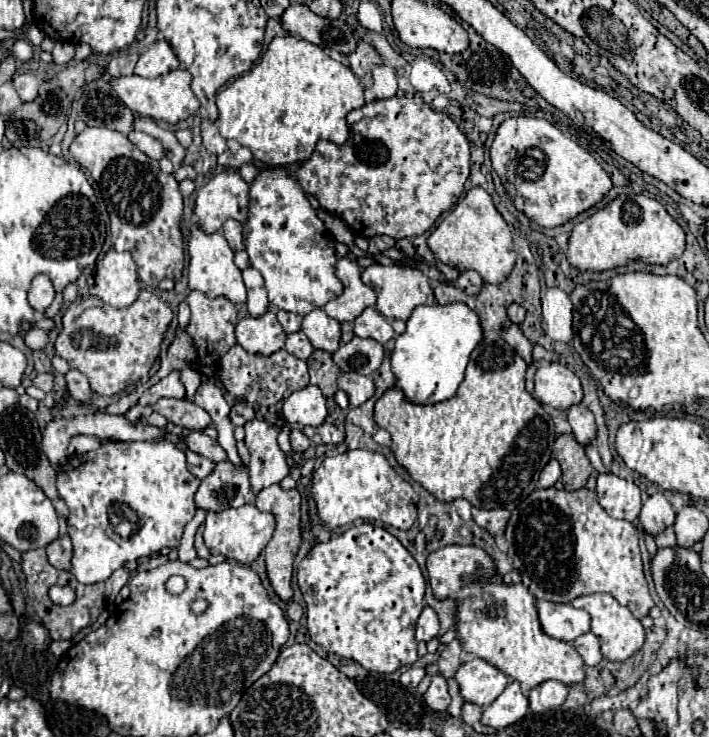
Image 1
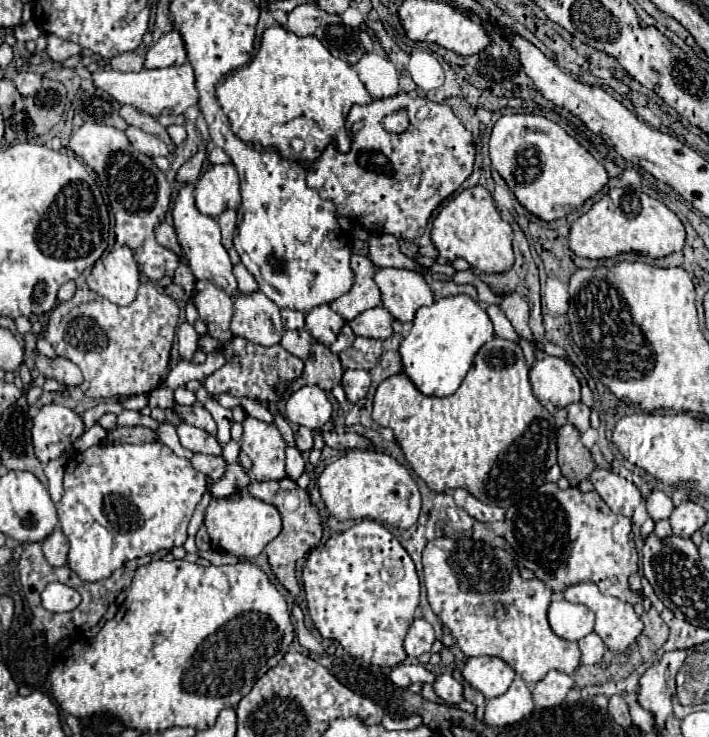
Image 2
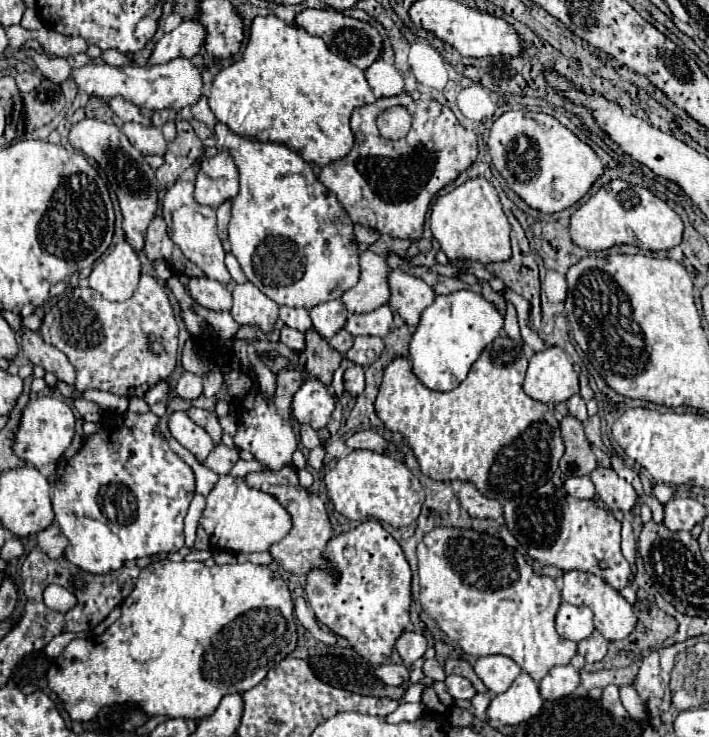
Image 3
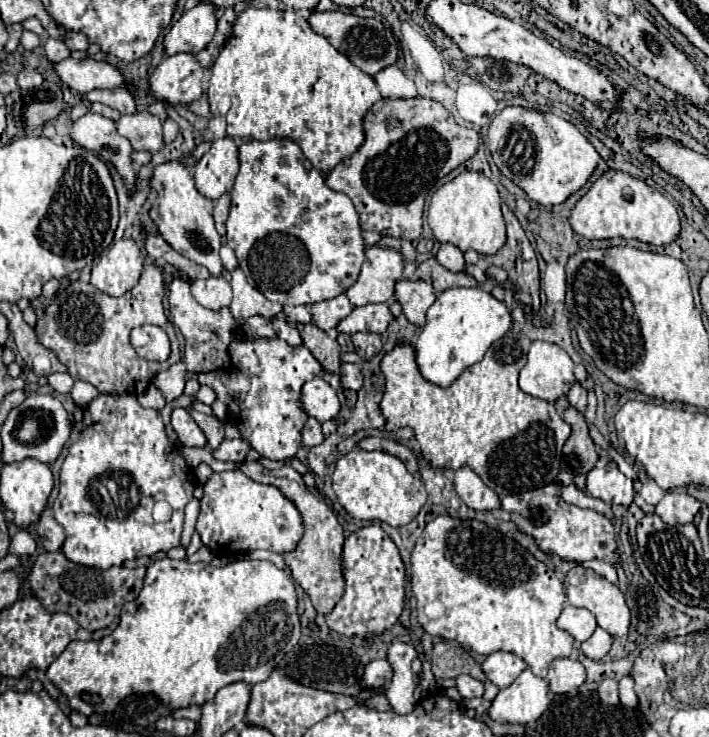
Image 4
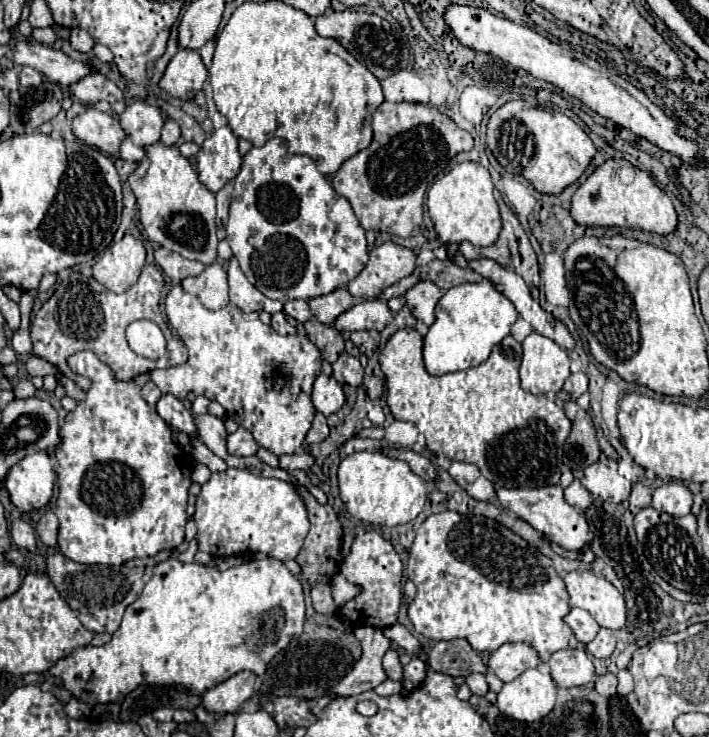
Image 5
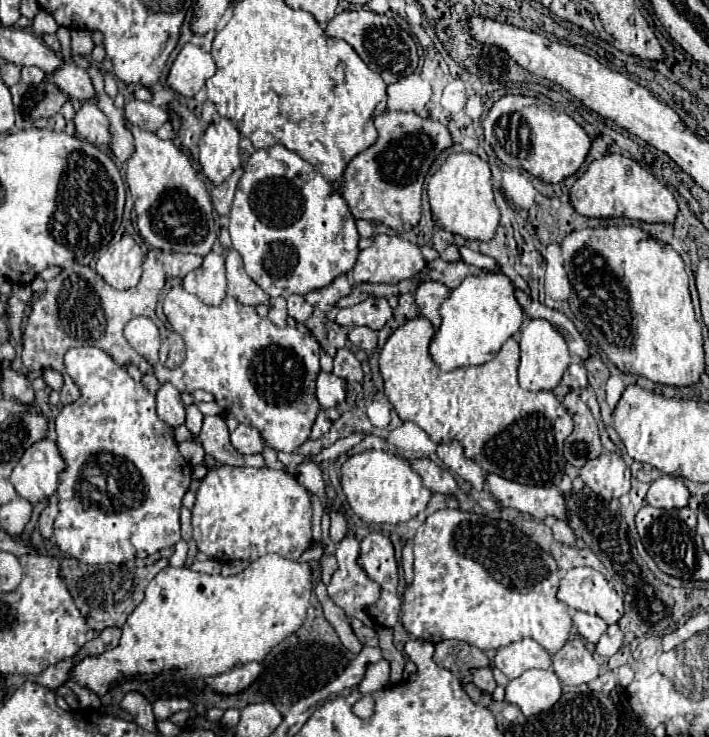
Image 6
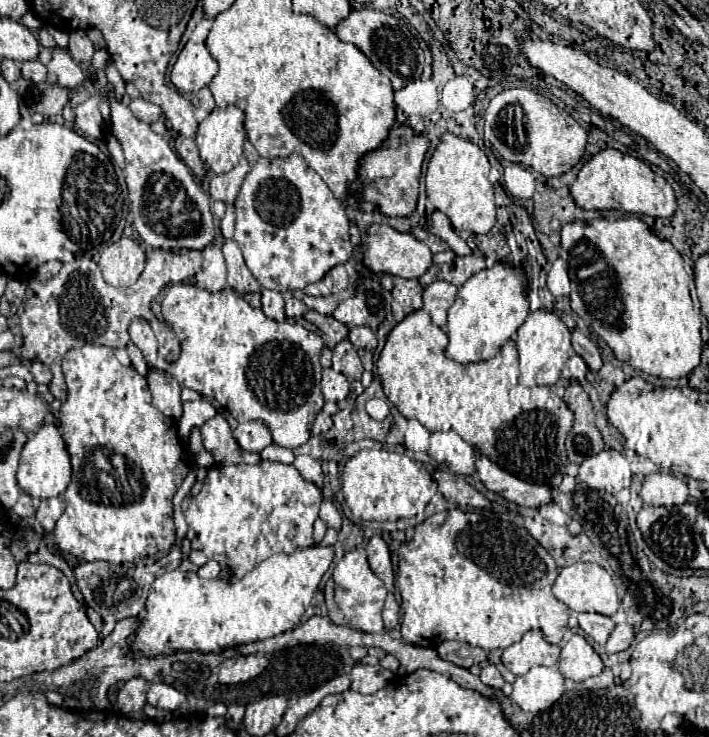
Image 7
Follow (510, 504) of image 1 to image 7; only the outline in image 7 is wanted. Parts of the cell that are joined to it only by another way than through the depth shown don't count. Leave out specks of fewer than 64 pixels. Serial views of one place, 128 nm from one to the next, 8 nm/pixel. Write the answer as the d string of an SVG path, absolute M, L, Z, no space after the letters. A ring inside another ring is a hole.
M416 310L408 314L402 322L398 322L386 338L382 354L376 362L378 378L382 390L390 404L408 418L418 420L430 432L438 430L454 430L458 432L476 452L488 456L494 464L500 464L504 472L512 472L512 476L520 476L520 480L528 480L532 484L544 486L560 486L564 476L566 448L564 442L568 432L572 430L574 416L568 410L566 402L558 398L550 388L534 388L534 396L530 388L520 386L518 382L518 354L512 340L502 346L502 352L490 360L474 362L474 364L458 364L446 356L446 334L428 320L424 310Z

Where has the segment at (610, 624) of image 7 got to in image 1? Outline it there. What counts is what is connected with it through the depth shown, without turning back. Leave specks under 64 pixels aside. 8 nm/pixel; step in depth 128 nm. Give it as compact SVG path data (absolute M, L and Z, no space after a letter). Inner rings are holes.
M540 600L538 618L542 630L556 640L572 642L578 636L590 632L590 614L586 610L574 608L572 604L556 604L548 600Z

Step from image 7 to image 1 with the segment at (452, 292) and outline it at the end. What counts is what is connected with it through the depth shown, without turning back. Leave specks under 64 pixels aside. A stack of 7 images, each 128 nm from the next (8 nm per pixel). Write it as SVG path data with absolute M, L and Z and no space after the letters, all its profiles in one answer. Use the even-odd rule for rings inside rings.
M374 264L374 266L368 266L362 272L362 280L364 280L366 286L370 286L378 294L376 308L386 318L398 318L398 320L404 320L406 322L416 306L420 306L420 304L434 304L432 284L428 282L428 278L418 268Z

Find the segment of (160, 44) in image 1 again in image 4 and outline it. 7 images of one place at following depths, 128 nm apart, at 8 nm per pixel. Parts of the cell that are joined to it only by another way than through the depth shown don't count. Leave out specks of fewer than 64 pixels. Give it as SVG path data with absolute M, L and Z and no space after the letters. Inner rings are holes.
M200 2L192 10L184 12L178 22L164 36L166 54L192 52L198 54L208 46L216 32L216 6L212 2Z

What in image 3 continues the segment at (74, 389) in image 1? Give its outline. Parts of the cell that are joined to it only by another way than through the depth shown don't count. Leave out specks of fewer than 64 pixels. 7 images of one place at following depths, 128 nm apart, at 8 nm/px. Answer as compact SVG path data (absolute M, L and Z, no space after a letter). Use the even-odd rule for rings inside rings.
M22 326L22 330L20 330L20 352L34 366L42 366L46 372L54 372L60 380L64 380L70 386L74 384L76 374L74 374L74 368L68 362L68 358L52 344L46 344L40 334L32 332L26 326Z

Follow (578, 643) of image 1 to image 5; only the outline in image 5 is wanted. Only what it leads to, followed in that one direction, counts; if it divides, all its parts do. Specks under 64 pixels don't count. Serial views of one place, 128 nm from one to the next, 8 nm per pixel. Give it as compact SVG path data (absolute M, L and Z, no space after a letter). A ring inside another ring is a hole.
M600 628L598 636L590 644L586 644L586 650L594 658L608 658L608 656L612 656L614 648L616 648L616 632L608 630L608 628Z

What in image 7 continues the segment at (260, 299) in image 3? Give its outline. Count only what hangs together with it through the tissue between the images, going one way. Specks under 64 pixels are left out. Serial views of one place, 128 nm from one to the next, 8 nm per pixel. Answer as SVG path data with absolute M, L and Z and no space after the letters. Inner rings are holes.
M226 240L222 246L222 254L228 266L228 286L234 288L236 292L258 292L262 286L256 282L256 278L250 274L250 270L244 264L240 246L234 240Z

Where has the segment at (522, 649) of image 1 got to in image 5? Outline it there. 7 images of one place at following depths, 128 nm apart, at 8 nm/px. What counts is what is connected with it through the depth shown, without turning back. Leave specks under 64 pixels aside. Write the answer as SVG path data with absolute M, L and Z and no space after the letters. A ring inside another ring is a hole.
M444 510L444 512L440 512L440 514L428 516L428 518L424 520L424 524L422 524L422 526L418 528L418 532L416 532L414 544L412 544L412 548L410 548L410 560L408 560L406 572L408 572L408 578L414 580L414 584L416 584L416 588L418 588L416 598L408 604L408 618L410 618L412 626L414 626L414 630L416 630L418 634L422 634L424 638L430 638L430 640L434 640L434 642L457 638L468 640L470 646L472 646L474 650L478 650L479 653L484 652L484 650L488 653L492 653L496 648L500 648L502 644L506 644L506 642L530 642L530 644L536 648L536 652L538 652L538 656L540 656L542 662L548 662L548 658L550 658L554 652L558 652L558 650L562 650L562 648L568 646L568 640L570 640L570 636L572 636L572 628L564 622L564 616L570 612L568 592L566 592L566 586L564 586L562 578L560 578L558 572L554 570L552 560L550 560L548 556L540 554L540 552L538 552L536 548L532 548L522 536L518 536L518 534L512 532L510 528L498 524L496 520L490 520L490 518L486 518L486 516L462 516L462 514L454 512L454 510Z

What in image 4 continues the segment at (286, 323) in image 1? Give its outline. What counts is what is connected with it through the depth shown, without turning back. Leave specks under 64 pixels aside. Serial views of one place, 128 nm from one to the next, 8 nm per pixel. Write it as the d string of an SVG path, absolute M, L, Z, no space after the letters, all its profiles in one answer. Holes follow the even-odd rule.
M284 304L284 314L294 324L308 324L312 320L308 306L290 306L290 304Z

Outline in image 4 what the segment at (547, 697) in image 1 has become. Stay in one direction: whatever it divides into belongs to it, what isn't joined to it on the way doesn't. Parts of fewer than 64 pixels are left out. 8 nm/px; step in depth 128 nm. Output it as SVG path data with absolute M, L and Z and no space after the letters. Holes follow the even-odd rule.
M556 658L548 668L548 686L554 694L566 694L586 682L586 668L580 660Z

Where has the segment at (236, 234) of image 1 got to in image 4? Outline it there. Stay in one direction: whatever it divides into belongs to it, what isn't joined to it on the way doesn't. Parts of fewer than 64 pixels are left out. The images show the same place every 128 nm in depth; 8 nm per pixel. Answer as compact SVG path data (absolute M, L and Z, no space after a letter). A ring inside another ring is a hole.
M222 194L216 202L214 202L214 220L216 220L216 230L220 236L226 234L224 230L224 222L228 218L228 210L230 210L230 194Z

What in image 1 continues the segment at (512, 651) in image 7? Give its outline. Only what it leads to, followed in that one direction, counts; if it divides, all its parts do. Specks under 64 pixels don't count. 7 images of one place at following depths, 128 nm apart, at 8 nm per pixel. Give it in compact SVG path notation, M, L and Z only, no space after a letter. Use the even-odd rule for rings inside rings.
M482 658L464 662L454 678L460 684L462 698L478 706L488 706L490 702L494 702L510 682L504 672Z

